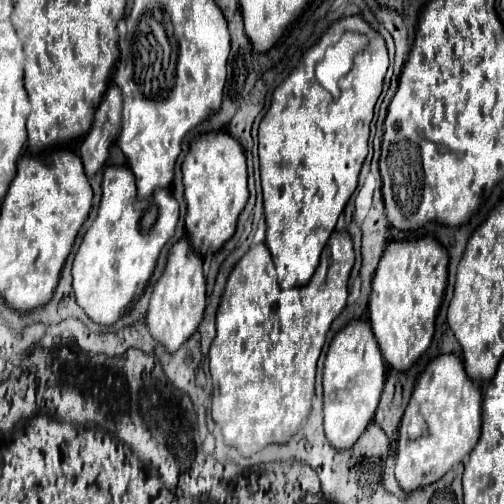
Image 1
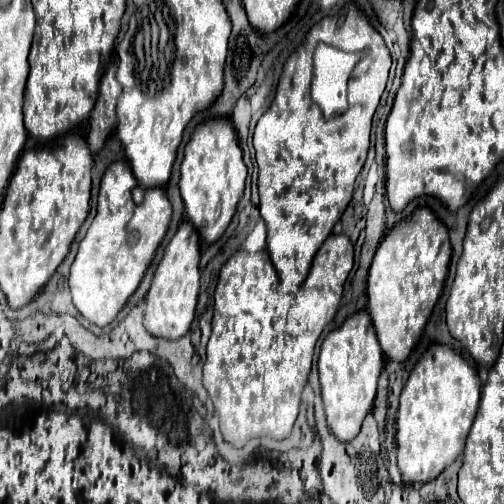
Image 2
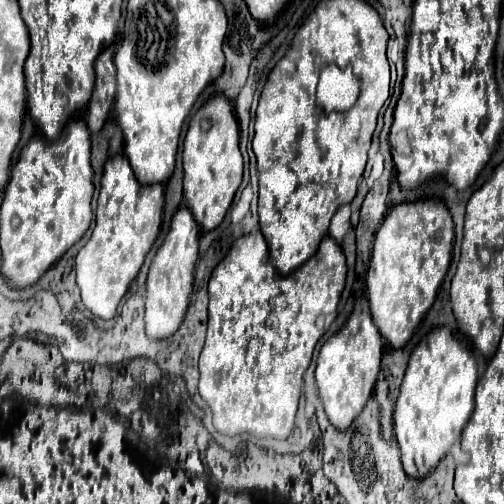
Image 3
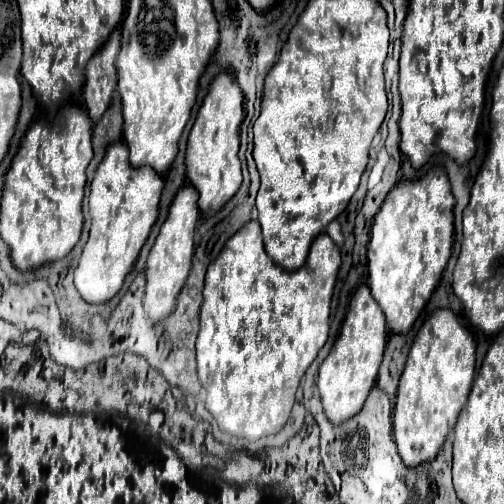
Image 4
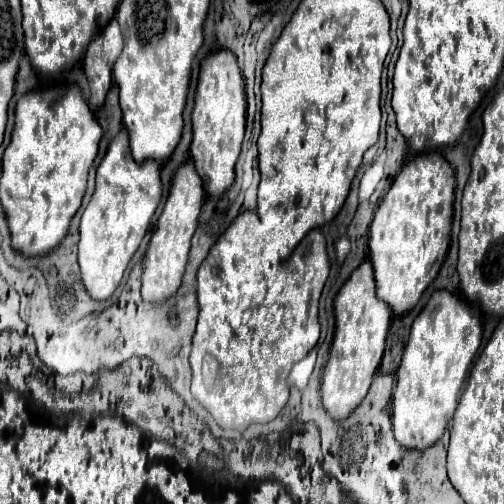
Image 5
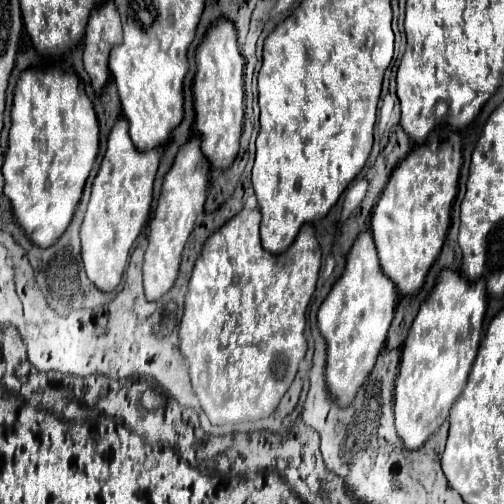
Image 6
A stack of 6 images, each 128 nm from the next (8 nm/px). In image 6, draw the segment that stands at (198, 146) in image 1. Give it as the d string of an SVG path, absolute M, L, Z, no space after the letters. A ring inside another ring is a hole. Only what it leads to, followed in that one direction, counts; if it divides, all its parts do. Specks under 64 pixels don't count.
M222 18L214 24L208 36L196 50L198 72L194 78L194 132L202 138L202 154L208 158L212 170L228 170L238 156L242 122L244 122L244 58L238 50L234 24Z

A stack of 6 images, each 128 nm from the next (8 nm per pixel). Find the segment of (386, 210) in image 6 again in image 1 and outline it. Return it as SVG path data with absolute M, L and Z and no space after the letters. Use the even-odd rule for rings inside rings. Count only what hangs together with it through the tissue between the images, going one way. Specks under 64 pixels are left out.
M434 238L388 244L388 252L384 252L384 260L380 260L380 268L372 282L370 326L390 368L408 372L428 350L446 288L446 268L448 252Z

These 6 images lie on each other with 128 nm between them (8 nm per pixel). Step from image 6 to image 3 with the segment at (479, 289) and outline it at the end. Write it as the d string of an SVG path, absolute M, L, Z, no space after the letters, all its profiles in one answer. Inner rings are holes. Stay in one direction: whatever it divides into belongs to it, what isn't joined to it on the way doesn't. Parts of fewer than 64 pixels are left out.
M434 328L414 348L406 374L404 374L404 380L402 380L402 386L400 386L400 396L398 396L396 408L394 408L394 436L400 446L404 472L410 478L424 478L430 472L434 472L436 466L440 464L440 460L450 452L450 448L456 442L460 442L462 430L474 410L476 384L478 384L478 370L476 370L476 362L474 362L472 354L470 354L470 350L462 348L460 340L456 340L448 328Z

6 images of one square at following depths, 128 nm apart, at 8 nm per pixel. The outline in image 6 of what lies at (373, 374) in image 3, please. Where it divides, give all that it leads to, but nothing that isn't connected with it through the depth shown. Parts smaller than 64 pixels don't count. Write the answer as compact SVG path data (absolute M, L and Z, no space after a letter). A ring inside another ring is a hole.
M366 230L354 242L346 270L330 290L328 298L318 310L318 326L326 338L328 362L326 362L326 386L338 406L352 404L358 390L368 380L380 350L384 348L398 294L394 284L380 272L372 234Z

